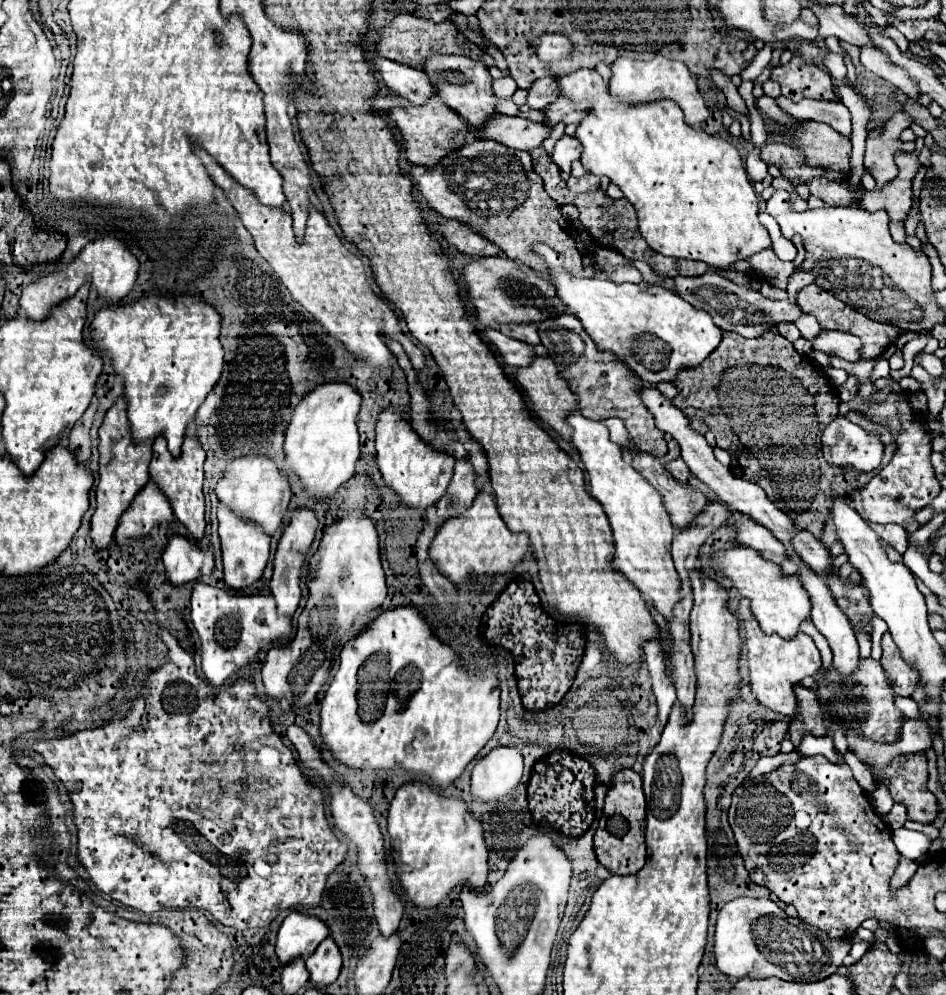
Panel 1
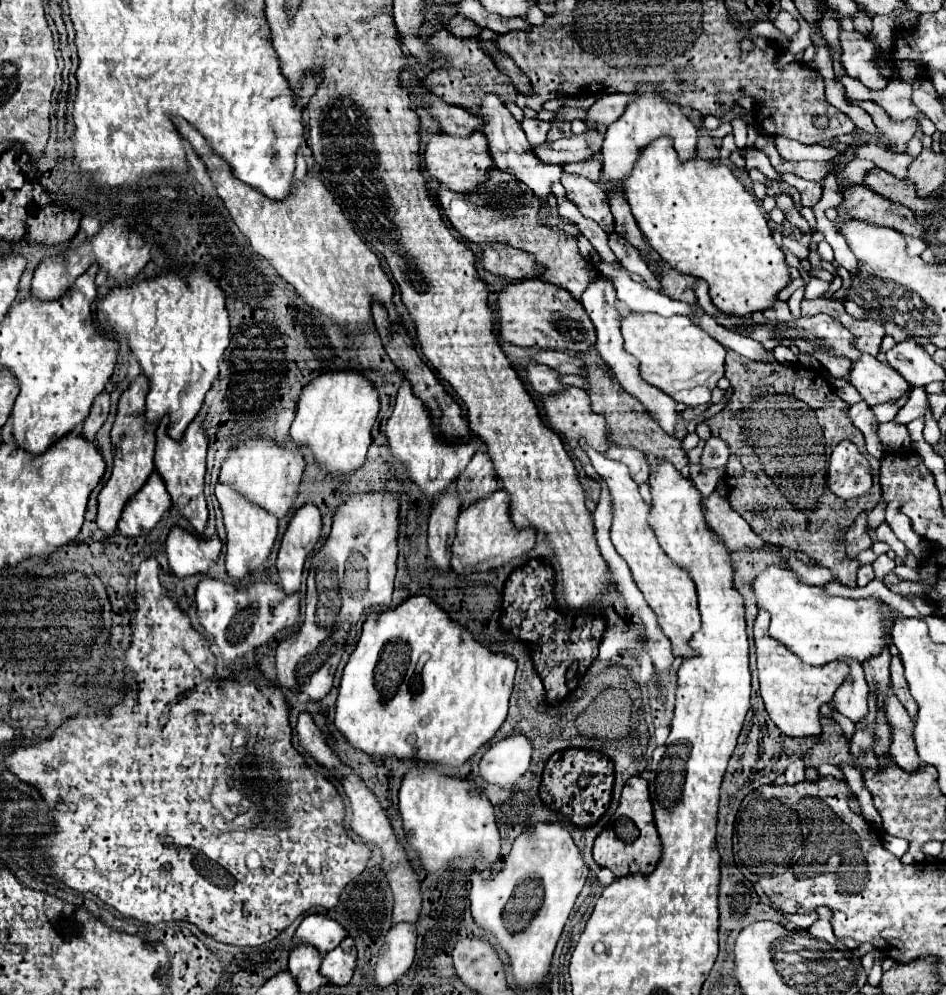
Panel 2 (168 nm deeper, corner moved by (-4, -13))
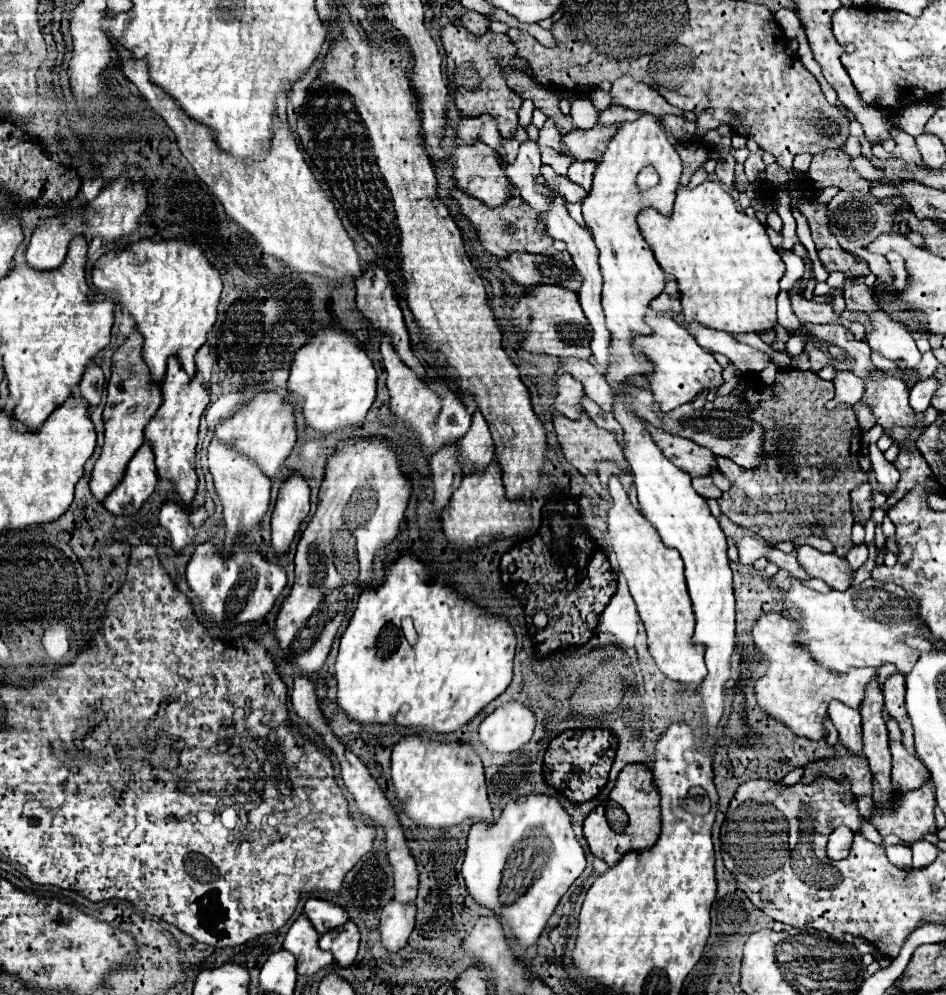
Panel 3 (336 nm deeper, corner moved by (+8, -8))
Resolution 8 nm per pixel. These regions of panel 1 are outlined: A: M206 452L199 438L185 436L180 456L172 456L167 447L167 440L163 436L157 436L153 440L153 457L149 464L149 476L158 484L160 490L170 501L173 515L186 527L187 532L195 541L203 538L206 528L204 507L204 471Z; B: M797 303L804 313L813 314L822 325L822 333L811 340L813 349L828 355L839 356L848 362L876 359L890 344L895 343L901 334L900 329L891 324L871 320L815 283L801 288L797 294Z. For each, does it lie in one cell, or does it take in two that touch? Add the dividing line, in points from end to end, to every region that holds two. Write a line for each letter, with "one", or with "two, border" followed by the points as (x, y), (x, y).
A: one
B: two, border (823, 329), (838, 330), (857, 335), (862, 343), (860, 354), (863, 358)

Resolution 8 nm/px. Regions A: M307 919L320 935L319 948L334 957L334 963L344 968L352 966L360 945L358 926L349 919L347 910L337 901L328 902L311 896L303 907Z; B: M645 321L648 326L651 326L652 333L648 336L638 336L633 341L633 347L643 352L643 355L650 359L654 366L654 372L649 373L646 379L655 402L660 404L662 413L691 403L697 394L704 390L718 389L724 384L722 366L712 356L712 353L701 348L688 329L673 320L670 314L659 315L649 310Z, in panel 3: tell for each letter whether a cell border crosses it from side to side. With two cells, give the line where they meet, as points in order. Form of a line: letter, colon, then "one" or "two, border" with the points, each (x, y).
A: two, border (348, 918), (340, 926), (334, 927), (320, 935)
B: one

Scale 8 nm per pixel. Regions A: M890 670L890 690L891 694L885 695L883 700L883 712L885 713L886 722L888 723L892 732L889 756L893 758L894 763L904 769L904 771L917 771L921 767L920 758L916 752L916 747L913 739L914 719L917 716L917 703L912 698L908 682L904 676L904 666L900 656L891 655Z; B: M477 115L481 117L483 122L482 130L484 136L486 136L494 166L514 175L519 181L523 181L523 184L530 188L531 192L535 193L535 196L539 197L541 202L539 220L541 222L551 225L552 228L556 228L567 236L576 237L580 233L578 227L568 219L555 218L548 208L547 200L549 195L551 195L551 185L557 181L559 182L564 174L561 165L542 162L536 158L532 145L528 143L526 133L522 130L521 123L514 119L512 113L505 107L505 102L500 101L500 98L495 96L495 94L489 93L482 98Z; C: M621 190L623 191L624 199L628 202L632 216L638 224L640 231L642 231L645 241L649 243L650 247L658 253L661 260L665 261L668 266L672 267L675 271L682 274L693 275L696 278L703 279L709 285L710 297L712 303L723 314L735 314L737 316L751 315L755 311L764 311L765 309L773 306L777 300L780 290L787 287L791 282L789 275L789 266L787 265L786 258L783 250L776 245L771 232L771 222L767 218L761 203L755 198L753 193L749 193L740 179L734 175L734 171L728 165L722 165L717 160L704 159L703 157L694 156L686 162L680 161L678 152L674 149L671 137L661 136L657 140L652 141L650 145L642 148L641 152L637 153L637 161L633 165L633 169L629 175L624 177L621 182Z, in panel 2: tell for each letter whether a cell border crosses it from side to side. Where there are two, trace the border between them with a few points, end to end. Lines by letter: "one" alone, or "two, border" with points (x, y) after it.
A: two, border (891, 694), (903, 706), (913, 719)
B: one
C: one

